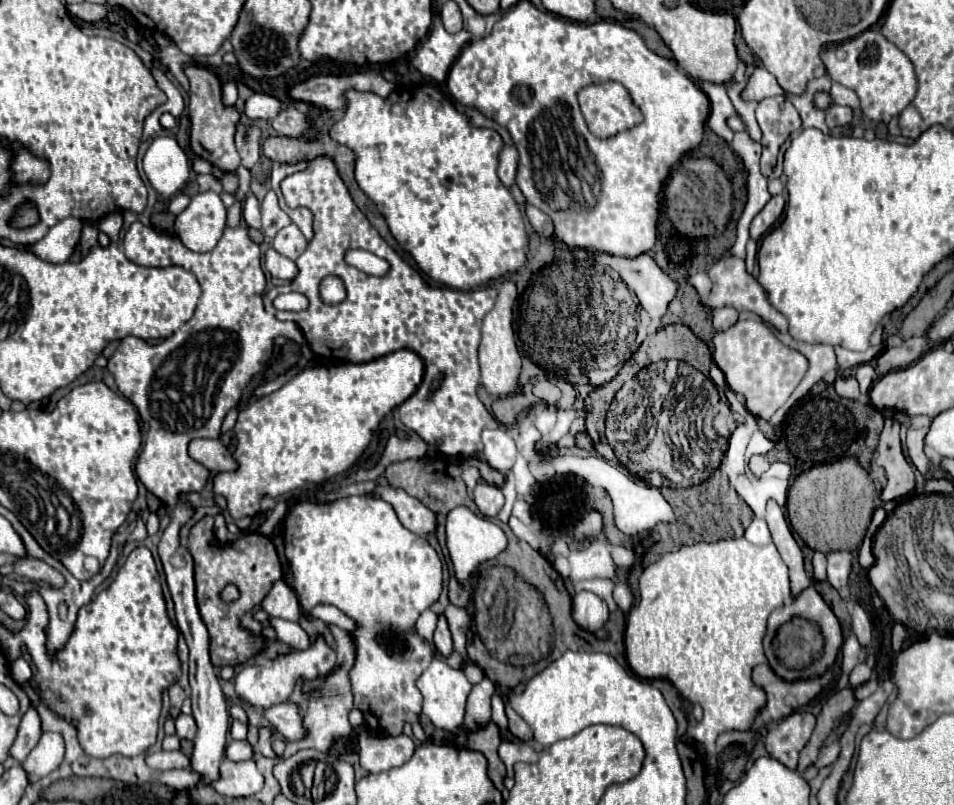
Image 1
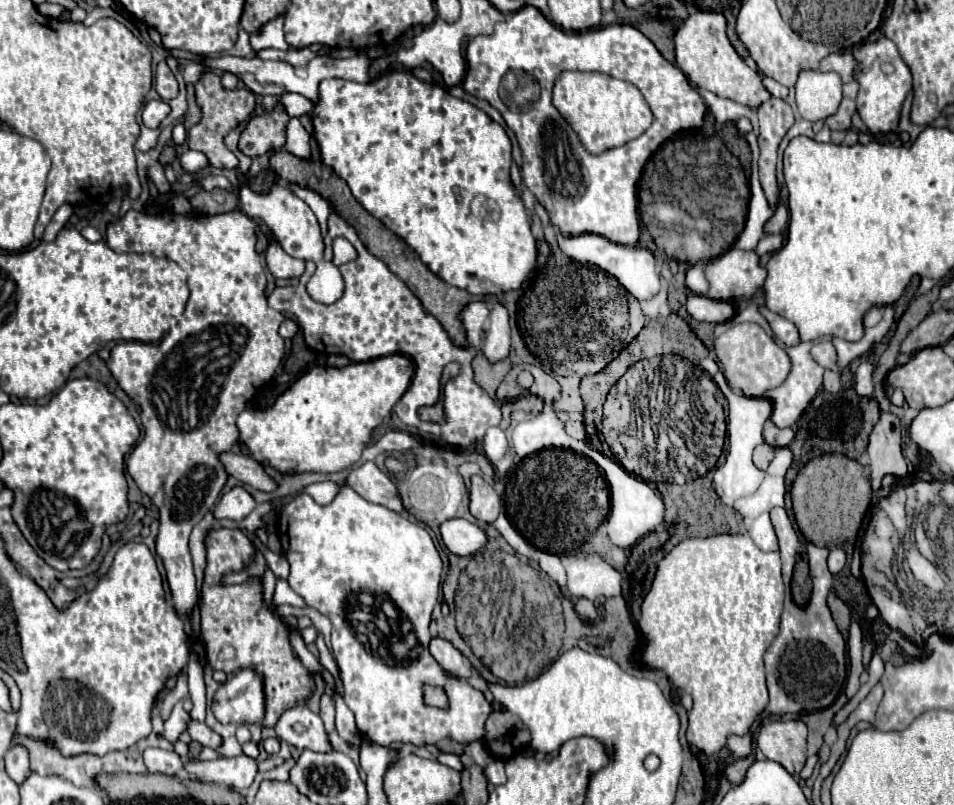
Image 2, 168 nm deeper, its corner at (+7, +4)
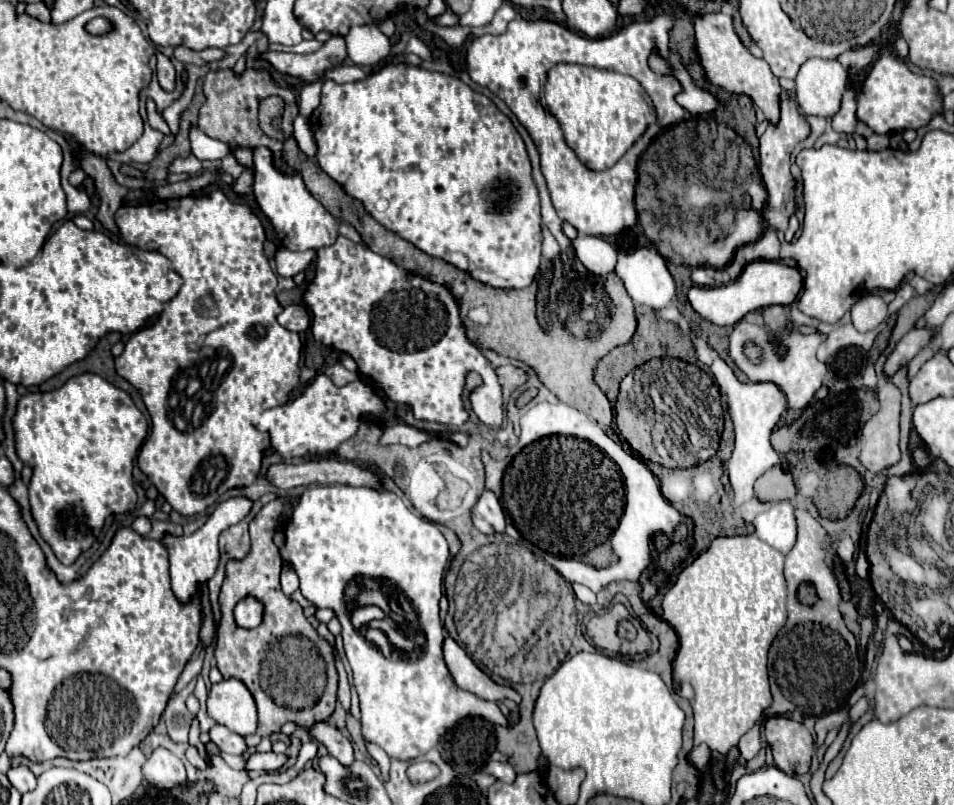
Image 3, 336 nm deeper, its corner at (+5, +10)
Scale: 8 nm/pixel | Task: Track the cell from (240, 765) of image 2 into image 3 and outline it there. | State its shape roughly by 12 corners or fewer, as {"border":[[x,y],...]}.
{"border":[[254,752],[246,770],[276,772],[284,766],[286,754]]}

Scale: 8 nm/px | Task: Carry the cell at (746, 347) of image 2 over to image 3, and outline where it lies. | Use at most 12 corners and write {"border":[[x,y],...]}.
{"border":[[756,342],[744,344],[744,354],[754,364],[760,364],[762,350]]}

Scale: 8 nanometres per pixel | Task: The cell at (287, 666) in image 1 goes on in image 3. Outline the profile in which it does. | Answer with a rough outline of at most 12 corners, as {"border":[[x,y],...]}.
{"border":[[238,678],[212,684],[208,714],[256,732],[256,702]]}

